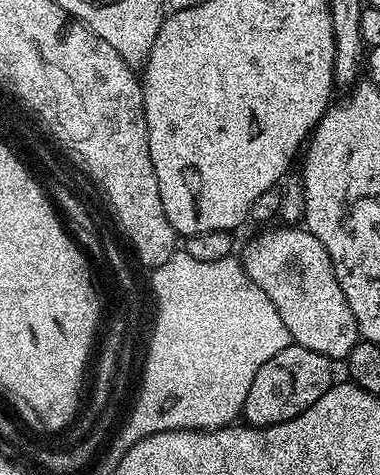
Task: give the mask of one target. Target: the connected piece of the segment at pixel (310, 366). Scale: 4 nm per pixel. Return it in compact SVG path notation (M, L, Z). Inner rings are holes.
M295 344L282 348L278 356L270 356L270 360L258 368L246 396L243 421L250 426L273 426L306 412L306 408L310 408L318 396L325 394L334 385L332 366L333 359L318 352L310 352L310 348Z

